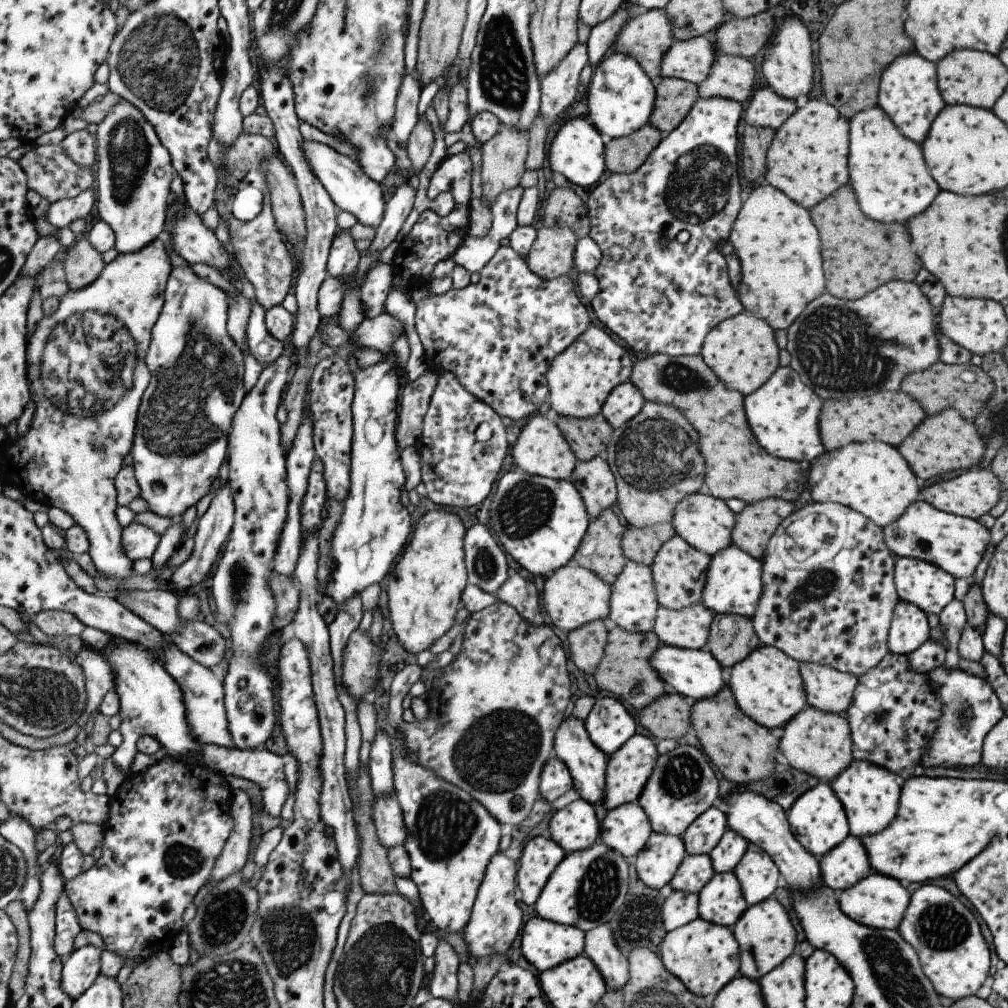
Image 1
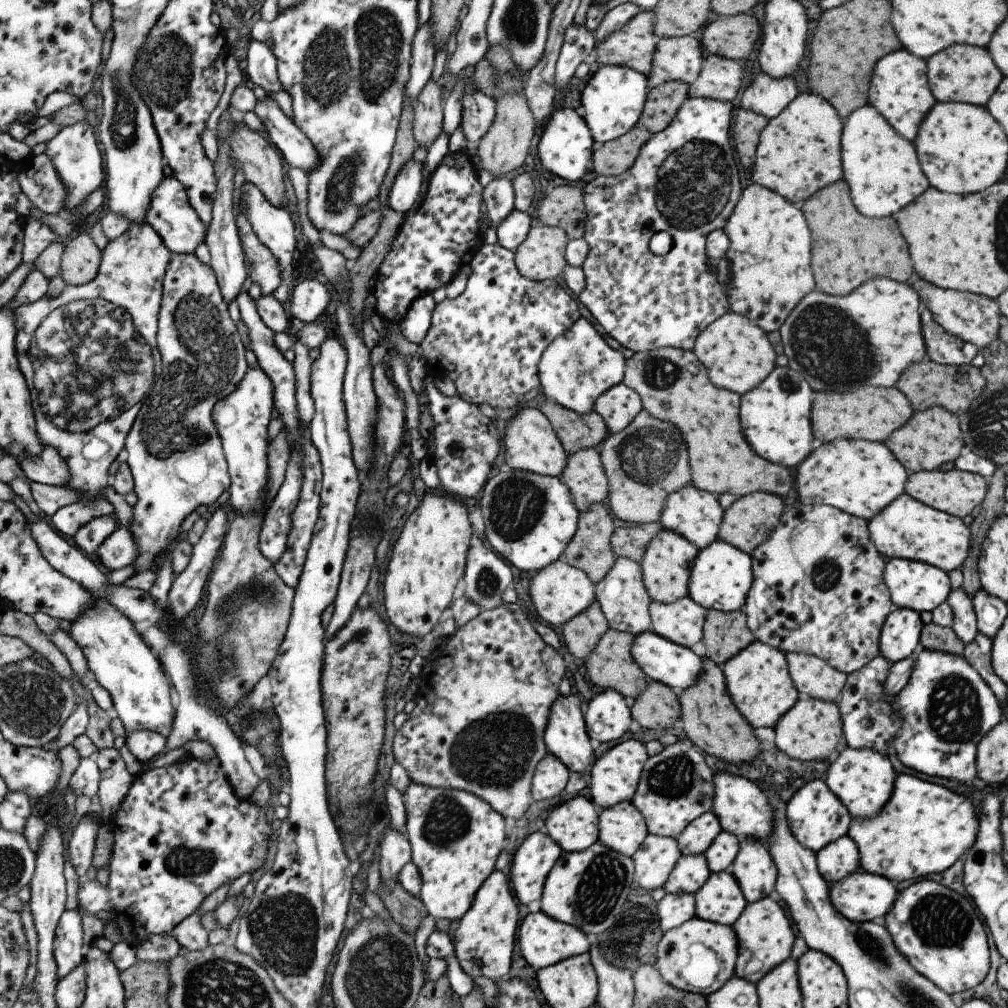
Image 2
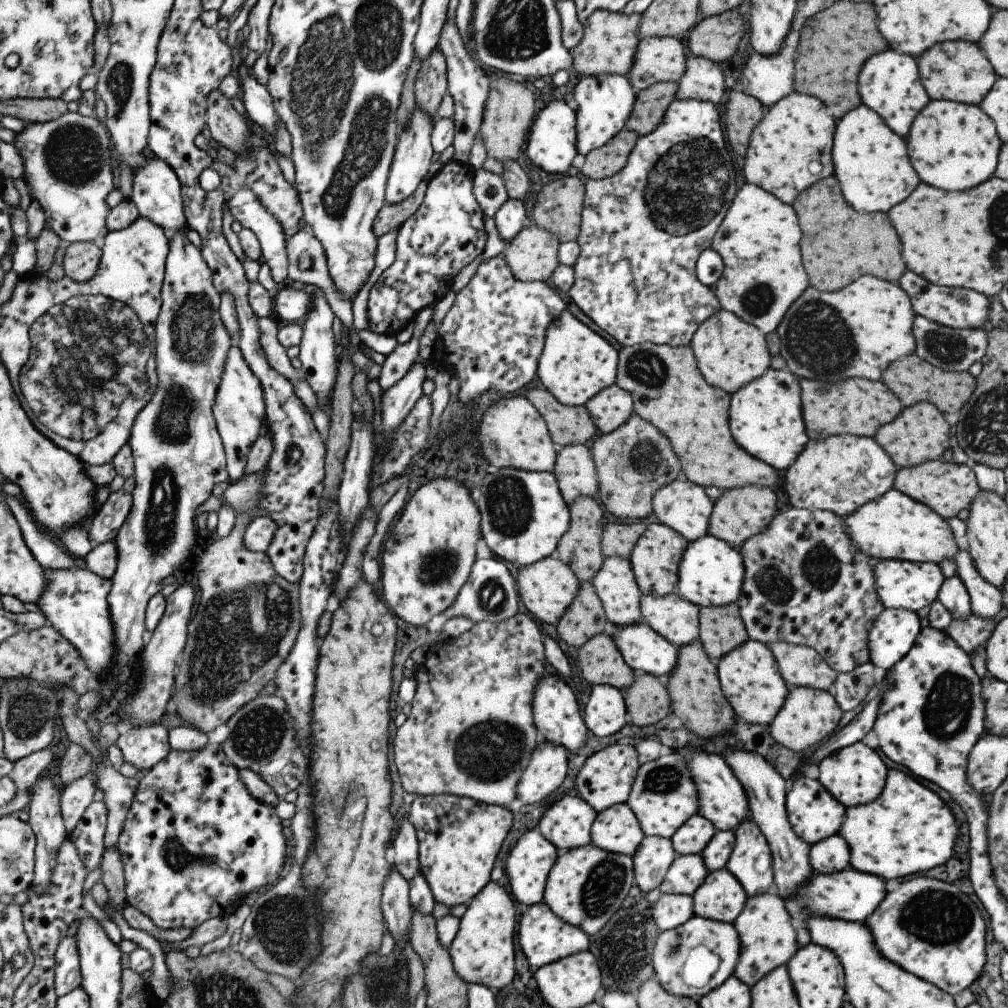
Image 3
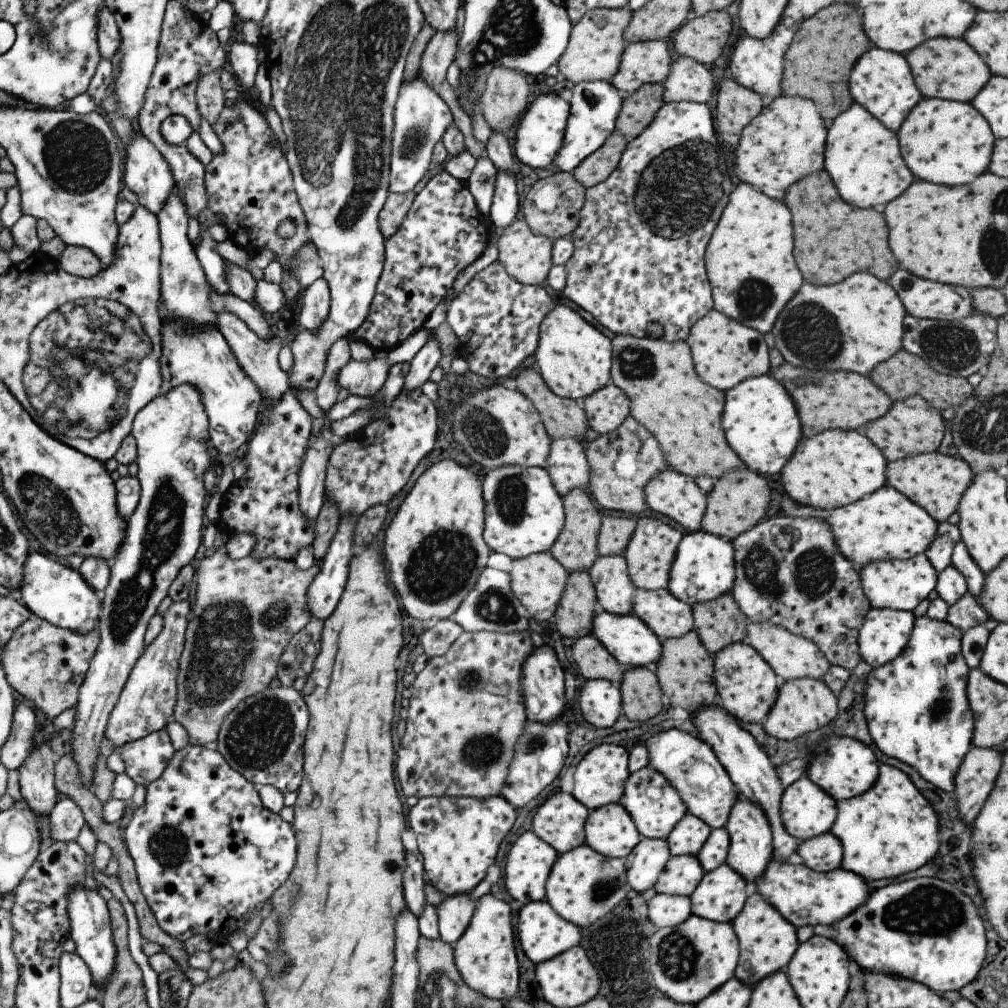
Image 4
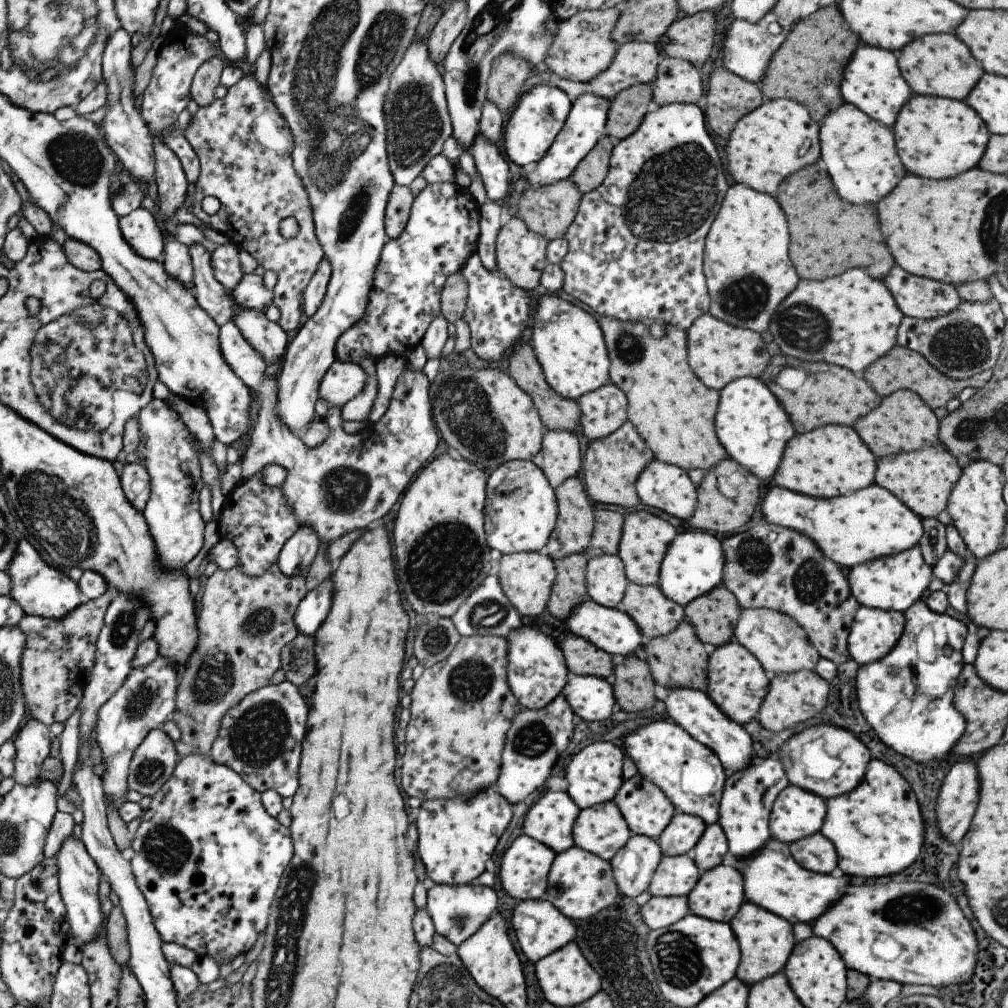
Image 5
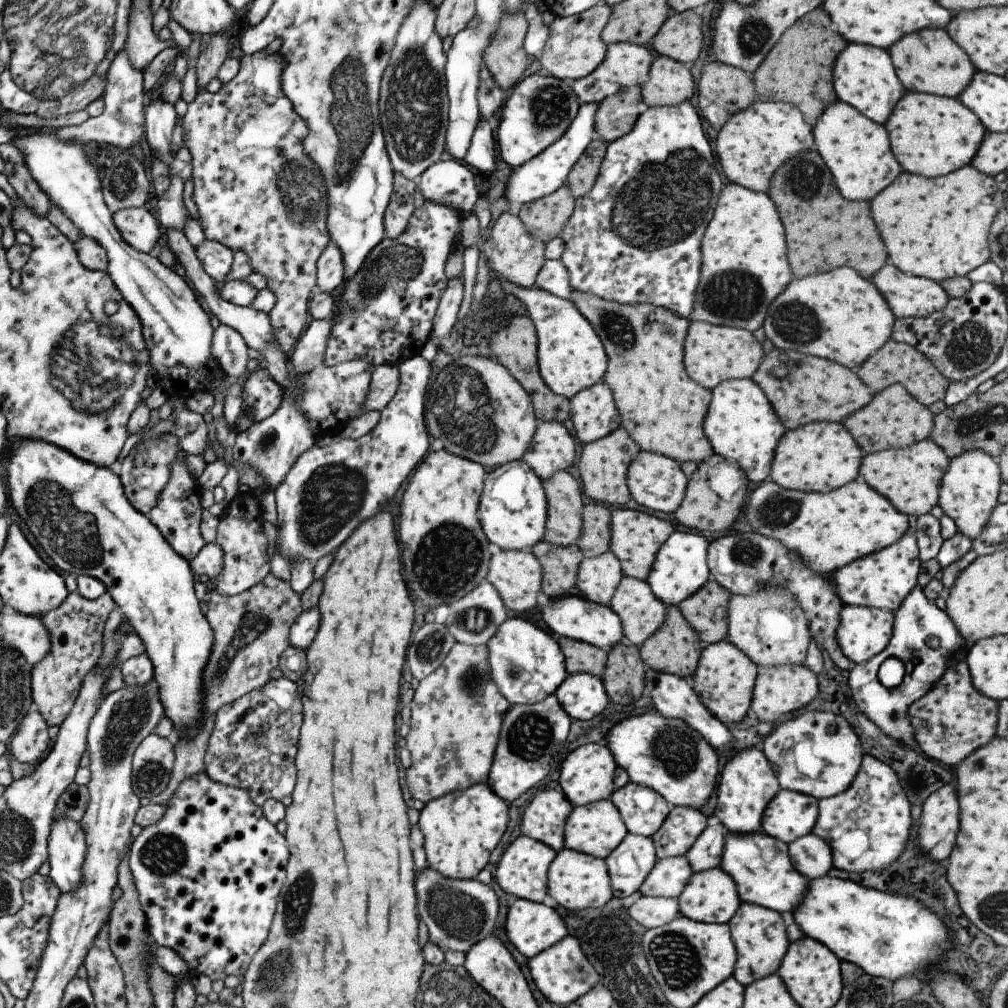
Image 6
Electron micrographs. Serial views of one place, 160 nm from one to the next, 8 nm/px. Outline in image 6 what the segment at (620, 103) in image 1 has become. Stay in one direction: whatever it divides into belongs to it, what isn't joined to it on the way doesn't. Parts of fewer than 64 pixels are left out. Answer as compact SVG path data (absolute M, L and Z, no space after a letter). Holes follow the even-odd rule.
M587 103L585 106L581 105L567 130L554 143L551 143L539 154L519 165L518 169L512 169L511 175L504 183L504 197L507 202L521 206L543 198L565 184L566 176L573 168L576 160L583 154L583 151L591 141L598 139L598 134L594 129L596 108L597 105L595 103Z

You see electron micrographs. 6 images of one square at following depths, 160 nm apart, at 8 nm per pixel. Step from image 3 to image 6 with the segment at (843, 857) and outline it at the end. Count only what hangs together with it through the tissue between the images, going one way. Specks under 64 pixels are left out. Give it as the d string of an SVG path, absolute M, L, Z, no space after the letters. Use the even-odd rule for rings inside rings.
M807 833L787 845L788 858L795 870L807 880L827 874L832 867L830 848L813 833Z

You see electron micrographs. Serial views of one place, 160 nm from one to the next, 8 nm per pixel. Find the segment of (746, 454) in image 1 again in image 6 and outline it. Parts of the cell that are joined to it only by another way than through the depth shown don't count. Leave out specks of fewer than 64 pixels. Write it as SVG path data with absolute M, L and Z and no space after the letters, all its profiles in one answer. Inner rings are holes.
M570 289L568 298L573 306L590 322L599 337L607 357L606 369L602 381L610 388L613 402L620 414L620 426L627 431L631 440L641 451L662 454L678 463L684 460L698 463L710 456L712 452L709 441L702 429L710 390L699 386L685 374L682 365L683 345L689 320L676 315L668 308L661 308L647 303L639 305L619 304Z

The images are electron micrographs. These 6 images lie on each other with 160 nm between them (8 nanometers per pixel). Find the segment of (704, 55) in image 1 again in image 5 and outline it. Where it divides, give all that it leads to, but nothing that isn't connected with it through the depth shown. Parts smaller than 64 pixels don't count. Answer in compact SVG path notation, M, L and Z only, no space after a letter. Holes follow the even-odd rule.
M629 41L618 45L611 59L610 65L602 70L596 77L587 82L573 82L567 79L557 80L557 88L560 88L568 96L577 98L583 93L597 95L610 101L618 92L643 83L650 84L656 75L658 62L662 57L662 52L654 43L643 41Z

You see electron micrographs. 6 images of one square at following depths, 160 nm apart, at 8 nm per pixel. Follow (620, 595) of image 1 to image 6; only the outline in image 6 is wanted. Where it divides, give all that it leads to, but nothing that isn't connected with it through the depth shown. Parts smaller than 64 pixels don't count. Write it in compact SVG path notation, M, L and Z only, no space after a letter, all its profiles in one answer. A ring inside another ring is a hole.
M603 551L596 557L583 557L576 570L574 592L607 607L622 575L620 562L611 551Z

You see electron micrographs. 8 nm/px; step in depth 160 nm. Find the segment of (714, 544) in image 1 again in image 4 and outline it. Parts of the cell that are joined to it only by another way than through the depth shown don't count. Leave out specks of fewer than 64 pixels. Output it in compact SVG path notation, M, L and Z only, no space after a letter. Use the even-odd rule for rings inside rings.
M671 468L663 469L644 486L644 497L647 506L655 514L663 514L675 524L679 524L687 533L700 529L700 522L706 507L705 494L695 485L693 478Z

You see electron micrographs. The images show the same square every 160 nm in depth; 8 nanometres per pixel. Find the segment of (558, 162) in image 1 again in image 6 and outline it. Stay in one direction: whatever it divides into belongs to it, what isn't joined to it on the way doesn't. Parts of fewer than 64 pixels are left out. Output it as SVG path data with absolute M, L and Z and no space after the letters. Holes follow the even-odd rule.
M538 73L523 77L514 84L494 123L501 160L513 167L539 154L567 130L579 107L568 80L540 76Z

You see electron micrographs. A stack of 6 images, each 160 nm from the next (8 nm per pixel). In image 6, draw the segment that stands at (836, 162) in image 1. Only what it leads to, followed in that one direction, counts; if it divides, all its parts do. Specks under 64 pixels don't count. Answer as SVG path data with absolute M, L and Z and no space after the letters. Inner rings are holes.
M755 100L746 109L732 114L721 125L715 140L715 154L721 166L721 172L730 183L738 184L752 191L765 193L770 185L771 175L779 165L782 165L795 154L814 148L813 128L802 117L798 108L783 101Z

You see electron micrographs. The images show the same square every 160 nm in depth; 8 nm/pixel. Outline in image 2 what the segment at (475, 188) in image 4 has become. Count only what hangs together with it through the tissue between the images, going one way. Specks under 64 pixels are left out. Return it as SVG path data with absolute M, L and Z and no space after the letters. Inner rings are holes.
M501 177L495 178L487 183L482 187L482 201L485 202L486 215L489 217L489 220L491 220L490 226L496 228L499 222L514 208L514 194L510 181Z

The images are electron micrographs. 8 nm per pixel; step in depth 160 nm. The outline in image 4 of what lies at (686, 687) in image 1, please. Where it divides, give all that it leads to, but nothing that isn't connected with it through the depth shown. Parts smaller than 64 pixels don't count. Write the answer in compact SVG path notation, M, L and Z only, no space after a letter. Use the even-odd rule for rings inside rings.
M597 609L592 618L589 634L593 635L603 648L621 665L643 667L649 662L656 662L662 652L661 641L648 629L639 618L632 614L611 614Z

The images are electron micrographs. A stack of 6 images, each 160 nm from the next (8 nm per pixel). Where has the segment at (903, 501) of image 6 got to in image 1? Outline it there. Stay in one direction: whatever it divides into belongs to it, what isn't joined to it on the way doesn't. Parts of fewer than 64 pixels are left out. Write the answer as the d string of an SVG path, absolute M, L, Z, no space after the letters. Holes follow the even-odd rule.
M986 468L967 470L959 474L957 478L942 480L927 488L921 488L918 500L927 502L936 510L976 520L981 515L987 514L1003 497L1004 493L1001 492L999 478L995 478L995 474L991 474Z

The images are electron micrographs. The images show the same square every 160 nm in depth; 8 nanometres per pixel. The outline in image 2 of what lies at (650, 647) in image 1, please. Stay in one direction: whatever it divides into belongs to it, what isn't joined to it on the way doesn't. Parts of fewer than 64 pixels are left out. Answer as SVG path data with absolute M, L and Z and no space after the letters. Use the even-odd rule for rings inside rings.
M607 629L597 641L594 649L584 658L584 666L587 673L587 679L595 686L601 686L604 689L613 689L621 696L635 698L648 682L642 670L635 664L630 655L630 646L634 642L634 636L625 631L616 631Z

